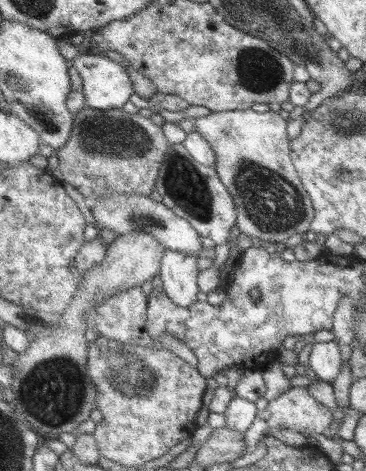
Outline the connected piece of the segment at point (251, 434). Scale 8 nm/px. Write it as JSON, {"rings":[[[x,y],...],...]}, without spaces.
{"rings":[[[291,387],[275,400],[268,401],[268,405],[263,410],[258,410],[251,426],[244,432],[244,441],[246,449],[244,454],[249,454],[256,449],[258,442],[267,435],[267,428],[287,428],[295,432],[317,432],[317,434],[326,433],[334,421],[331,410],[319,403],[305,387]]]}

